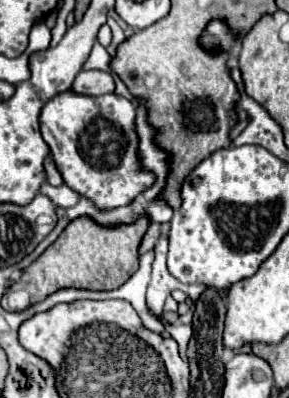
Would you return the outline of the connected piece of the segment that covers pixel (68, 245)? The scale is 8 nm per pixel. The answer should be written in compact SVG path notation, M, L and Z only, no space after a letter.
M89 216L75 218L61 232L61 236L23 270L17 286L31 292L33 302L41 302L45 296L59 288L89 288L89 290L113 290L133 276L139 258L137 248L149 228L149 216L139 216L129 226L97 226Z

